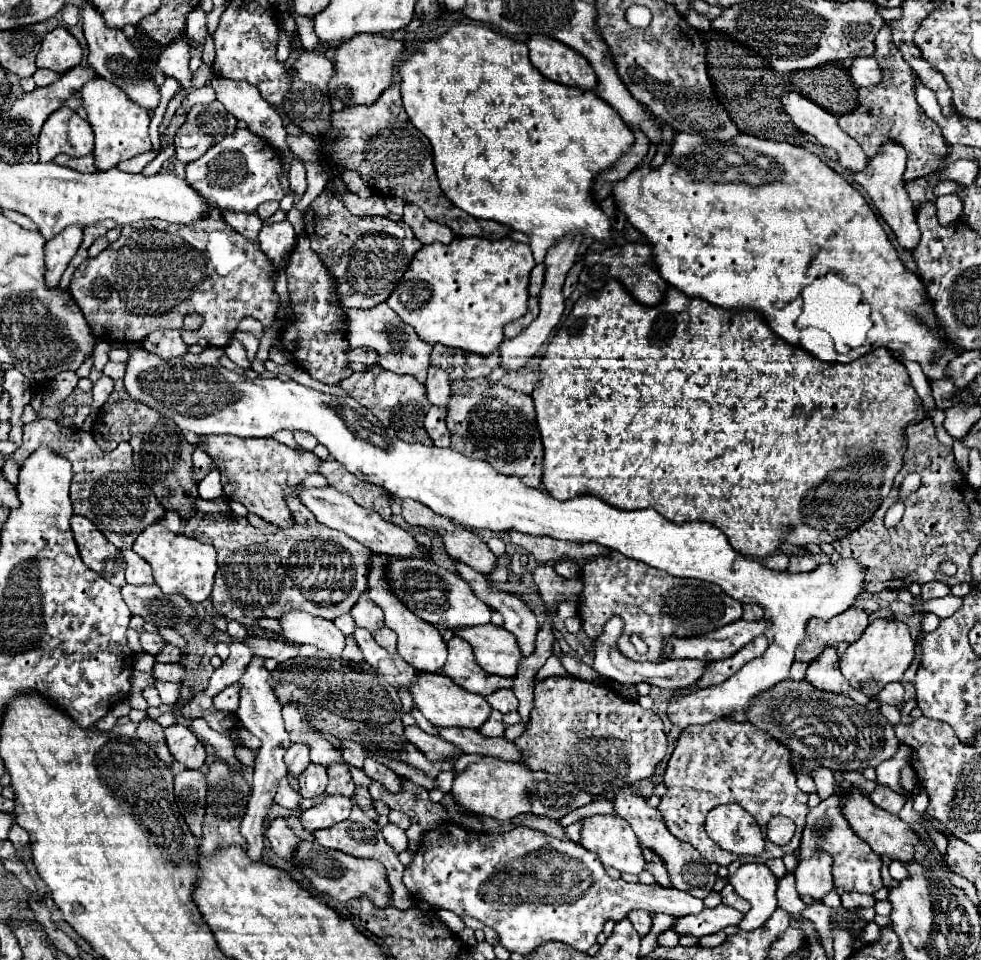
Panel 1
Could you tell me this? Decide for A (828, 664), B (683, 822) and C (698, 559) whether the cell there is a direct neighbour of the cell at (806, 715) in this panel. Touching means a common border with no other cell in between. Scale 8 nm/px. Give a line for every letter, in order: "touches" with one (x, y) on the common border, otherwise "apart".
A: touches (833, 692)
B: touches (770, 734)
C: touches (765, 692)

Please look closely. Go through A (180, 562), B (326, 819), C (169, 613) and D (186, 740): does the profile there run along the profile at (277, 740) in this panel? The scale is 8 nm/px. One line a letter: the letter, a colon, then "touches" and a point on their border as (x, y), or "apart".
A: apart
B: apart
C: apart
D: apart

